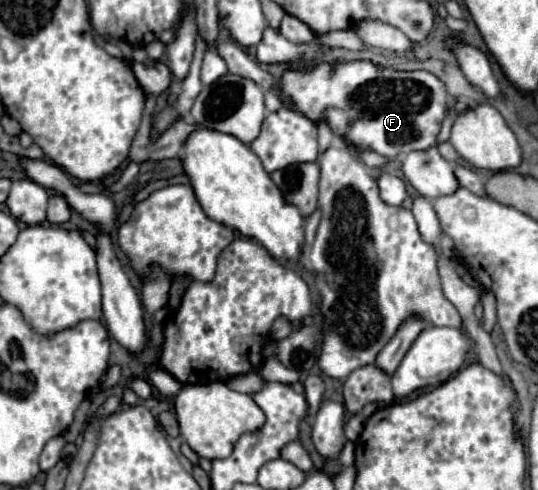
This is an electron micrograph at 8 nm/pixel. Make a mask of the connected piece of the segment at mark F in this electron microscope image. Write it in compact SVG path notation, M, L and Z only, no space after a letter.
M343 62L337 64L333 74L329 64L317 64L307 70L287 70L281 80L283 92L287 92L289 108L305 114L313 122L329 120L333 134L343 134L355 146L371 148L387 158L395 158L399 154L407 154L413 150L429 150L437 146L437 134L441 130L441 122L447 114L447 88L433 74L419 72L395 72L373 62Z

